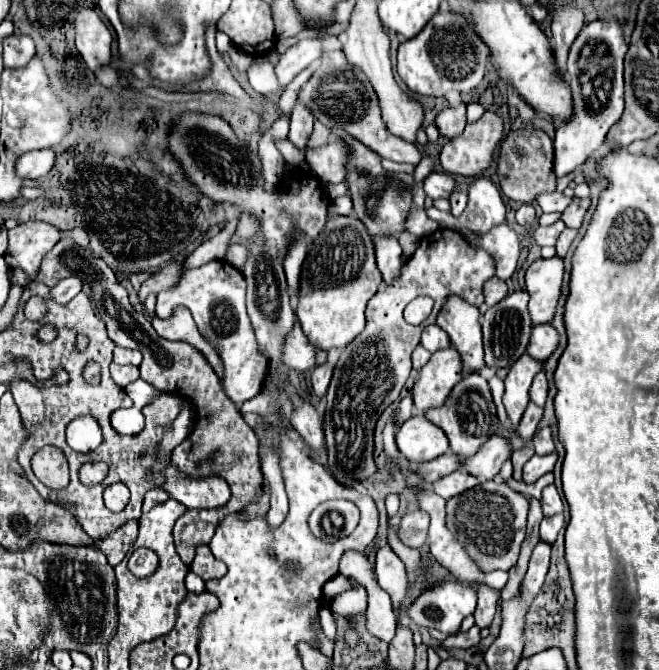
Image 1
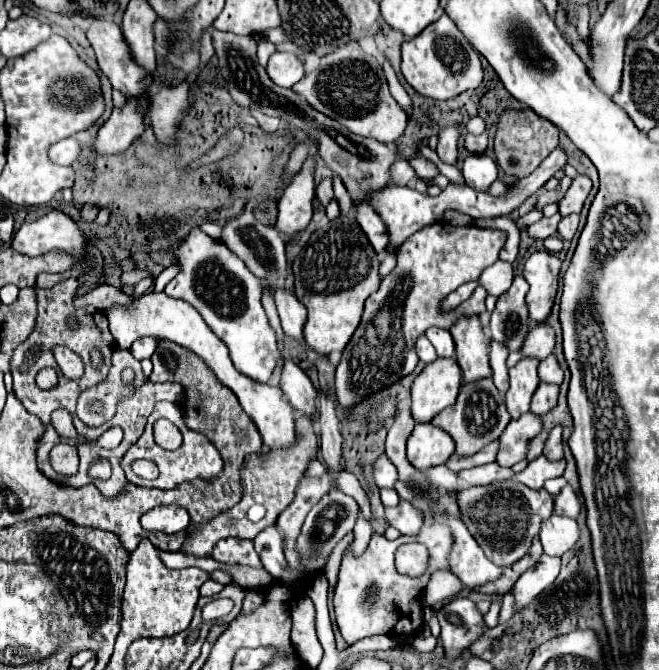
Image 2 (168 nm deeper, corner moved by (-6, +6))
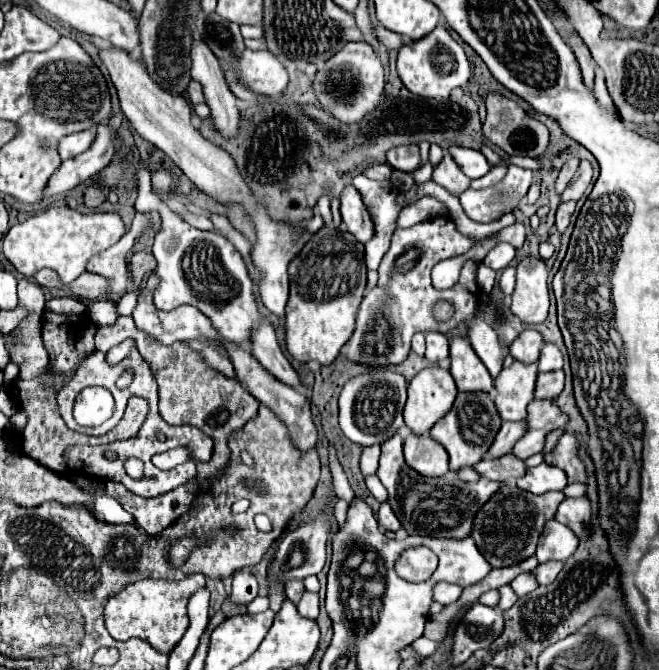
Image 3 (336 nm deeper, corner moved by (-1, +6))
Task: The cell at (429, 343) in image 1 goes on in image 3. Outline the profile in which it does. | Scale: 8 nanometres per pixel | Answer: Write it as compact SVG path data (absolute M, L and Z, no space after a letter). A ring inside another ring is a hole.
M427 332L427 352L425 358L429 362L441 362L449 358L449 340L441 332Z

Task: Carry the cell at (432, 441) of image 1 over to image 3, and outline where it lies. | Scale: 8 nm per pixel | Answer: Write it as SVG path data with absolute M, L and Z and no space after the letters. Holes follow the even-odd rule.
M409 434L403 444L405 462L427 478L439 478L449 470L449 456L441 444L435 444L431 436Z

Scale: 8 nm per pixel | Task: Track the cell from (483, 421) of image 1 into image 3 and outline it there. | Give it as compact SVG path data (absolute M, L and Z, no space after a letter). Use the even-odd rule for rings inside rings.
M461 392L457 394L457 400L447 416L435 424L431 430L431 438L437 440L449 454L449 466L453 472L457 472L463 466L473 466L483 460L487 450L491 448L497 432L501 428L501 418L495 410L493 398L485 392Z

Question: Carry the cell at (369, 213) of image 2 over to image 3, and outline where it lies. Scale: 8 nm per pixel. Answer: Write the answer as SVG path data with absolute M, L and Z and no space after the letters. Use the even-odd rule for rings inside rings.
M347 186L341 192L341 216L343 216L343 222L345 222L347 230L359 242L367 242L375 234L373 220L371 220L369 212L367 212L359 192L353 186Z

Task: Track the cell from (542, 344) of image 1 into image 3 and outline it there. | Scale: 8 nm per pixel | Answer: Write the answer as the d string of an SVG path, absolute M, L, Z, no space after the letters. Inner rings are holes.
M523 330L517 340L509 346L511 356L523 364L533 364L539 360L539 352L543 346L543 336L537 330Z

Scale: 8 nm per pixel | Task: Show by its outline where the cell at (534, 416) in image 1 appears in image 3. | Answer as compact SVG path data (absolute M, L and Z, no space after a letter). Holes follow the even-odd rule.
M555 370L555 372L547 372L547 374L539 374L537 376L537 388L535 388L535 398L551 398L555 400L561 390L563 390L563 382L565 382L565 374L563 370Z

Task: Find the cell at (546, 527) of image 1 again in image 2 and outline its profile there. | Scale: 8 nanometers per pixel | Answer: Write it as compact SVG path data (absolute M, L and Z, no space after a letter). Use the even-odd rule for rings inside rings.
M552 514L540 528L540 542L544 546L544 552L550 556L562 556L564 552L568 552L568 548L576 544L578 536L578 524L568 516Z

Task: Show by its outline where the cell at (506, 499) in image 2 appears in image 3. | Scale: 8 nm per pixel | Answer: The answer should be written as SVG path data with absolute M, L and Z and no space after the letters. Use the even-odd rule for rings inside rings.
M505 484L475 516L471 538L493 568L515 566L535 554L535 546L539 542L545 522L555 516L557 506L563 500L563 492L545 492L543 496L535 496L519 490L517 486Z

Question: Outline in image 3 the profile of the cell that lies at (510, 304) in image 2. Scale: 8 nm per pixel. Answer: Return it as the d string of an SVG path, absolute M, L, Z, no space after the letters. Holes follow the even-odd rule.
M509 266L509 268L503 270L503 274L499 278L499 286L501 286L503 296L509 298L511 292L513 292L513 288L515 288L515 268L513 266Z

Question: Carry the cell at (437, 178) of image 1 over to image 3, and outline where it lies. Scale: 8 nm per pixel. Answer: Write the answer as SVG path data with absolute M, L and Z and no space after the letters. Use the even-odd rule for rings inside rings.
M407 144L407 146L395 146L387 152L387 162L401 172L411 172L417 166L421 166L419 160L419 148L415 144Z

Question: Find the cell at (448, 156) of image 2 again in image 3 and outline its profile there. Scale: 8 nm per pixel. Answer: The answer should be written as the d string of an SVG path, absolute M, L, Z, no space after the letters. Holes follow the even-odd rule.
M445 152L445 158L441 164L435 166L433 170L433 180L443 186L449 194L459 196L461 192L465 192L469 188L469 178L459 170L459 166L455 164L455 160L449 156L449 152Z

